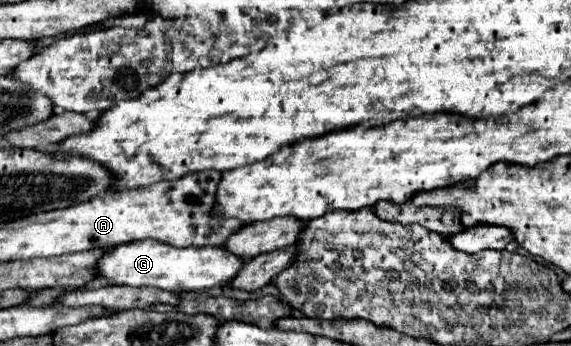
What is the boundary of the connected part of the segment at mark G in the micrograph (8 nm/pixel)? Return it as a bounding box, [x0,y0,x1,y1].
[98,241,242,293]

